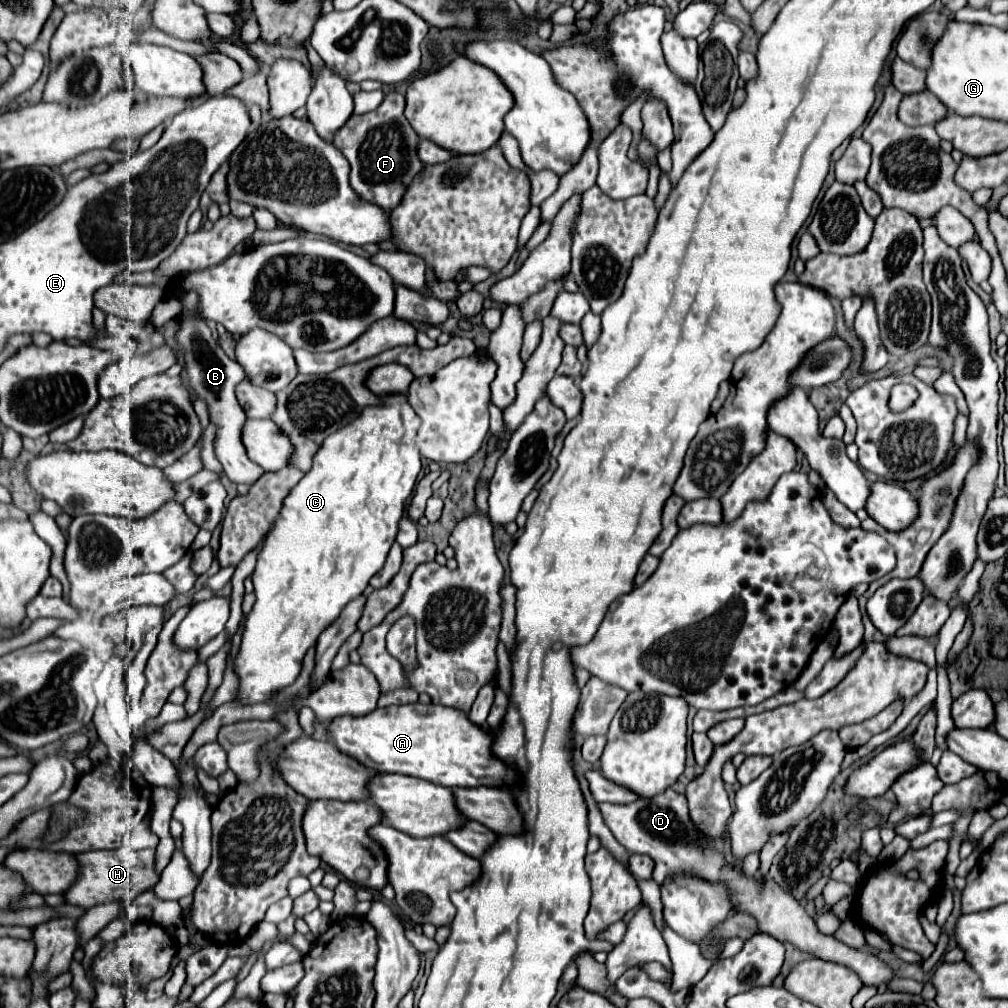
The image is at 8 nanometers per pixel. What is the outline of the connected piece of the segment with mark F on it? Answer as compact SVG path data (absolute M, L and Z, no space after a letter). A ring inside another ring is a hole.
M397 91L387 93L383 103L369 113L353 115L349 125L341 129L341 135L335 139L335 147L351 163L351 185L353 189L371 203L377 203L383 209L395 209L401 205L409 183L421 173L423 161L419 159L417 147L421 135L405 119L405 97Z

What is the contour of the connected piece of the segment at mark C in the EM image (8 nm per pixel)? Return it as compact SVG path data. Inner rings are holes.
M387 395L385 407L365 407L361 419L349 423L325 439L313 457L311 471L289 491L283 509L257 555L253 571L255 605L243 621L241 645L233 657L233 671L239 679L237 703L271 703L275 695L289 687L301 673L305 653L319 635L341 615L345 605L363 595L369 579L385 565L387 553L399 533L403 507L421 471L419 449L415 445L419 419L405 395Z

